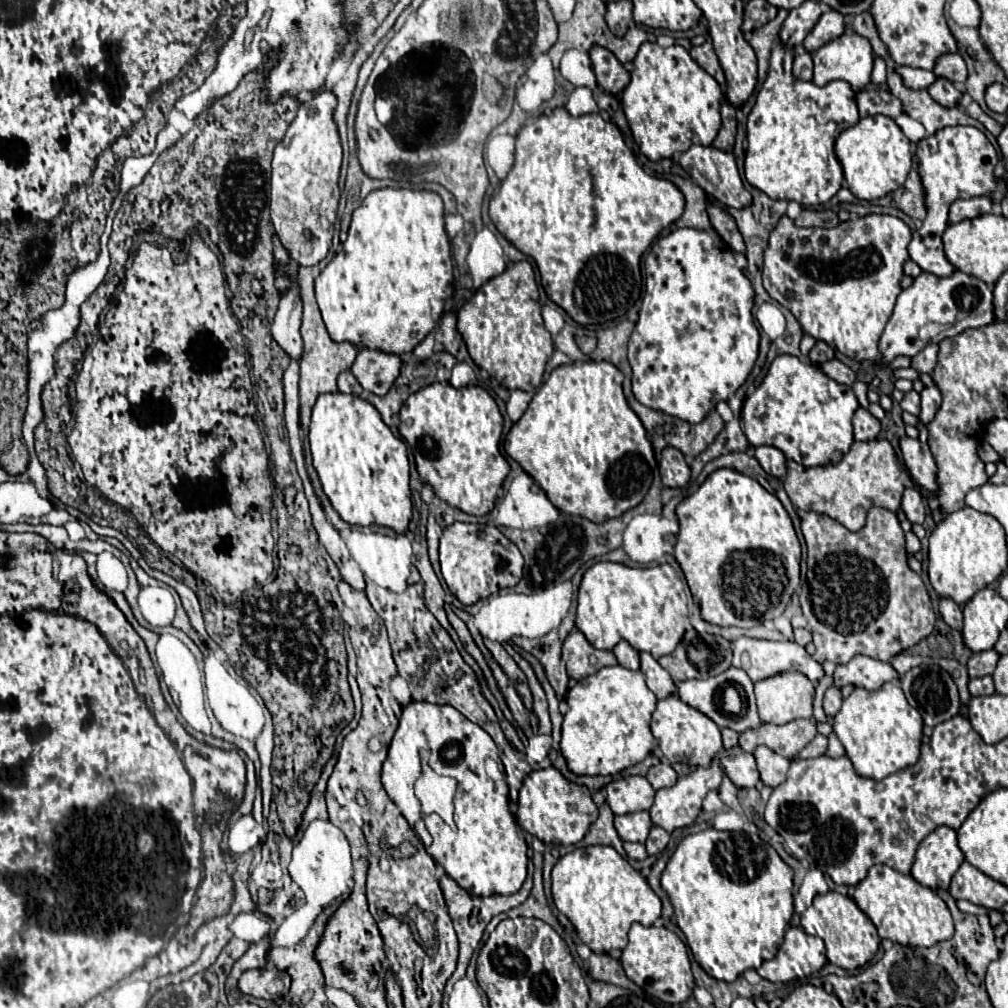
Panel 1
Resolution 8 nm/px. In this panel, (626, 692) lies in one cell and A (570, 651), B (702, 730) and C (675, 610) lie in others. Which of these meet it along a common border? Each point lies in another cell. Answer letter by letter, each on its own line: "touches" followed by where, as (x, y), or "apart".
A: touches (596, 671)
B: touches (650, 727)
C: apart

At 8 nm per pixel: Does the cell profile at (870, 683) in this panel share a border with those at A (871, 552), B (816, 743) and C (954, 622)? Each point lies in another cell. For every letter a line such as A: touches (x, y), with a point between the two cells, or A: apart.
A: touches (866, 656)
B: apart
C: apart

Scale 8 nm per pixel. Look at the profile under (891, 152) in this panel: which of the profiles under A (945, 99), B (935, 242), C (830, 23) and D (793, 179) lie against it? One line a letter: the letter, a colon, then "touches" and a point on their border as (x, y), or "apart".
A: apart
B: touches (914, 156)
C: apart
D: touches (836, 155)

